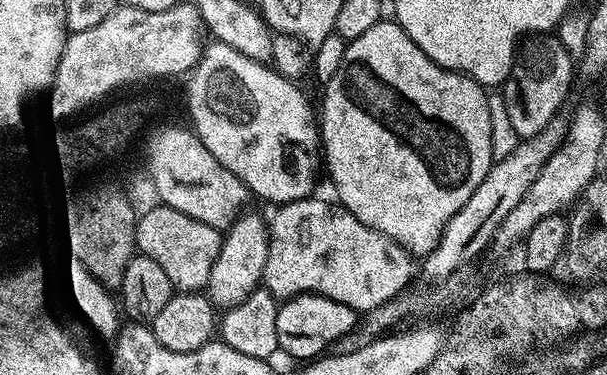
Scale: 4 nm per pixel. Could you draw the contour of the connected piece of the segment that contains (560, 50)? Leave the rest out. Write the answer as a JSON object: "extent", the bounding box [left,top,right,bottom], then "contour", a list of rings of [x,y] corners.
{"extent":[501,35,577,139],"contour":[[[535,35],[526,44],[522,46],[515,68],[501,89],[509,111],[509,123],[513,123],[513,131],[521,139],[541,135],[549,123],[560,116],[559,108],[566,103],[571,93],[575,67],[577,71],[576,62],[569,51],[565,51],[558,36]]]}

